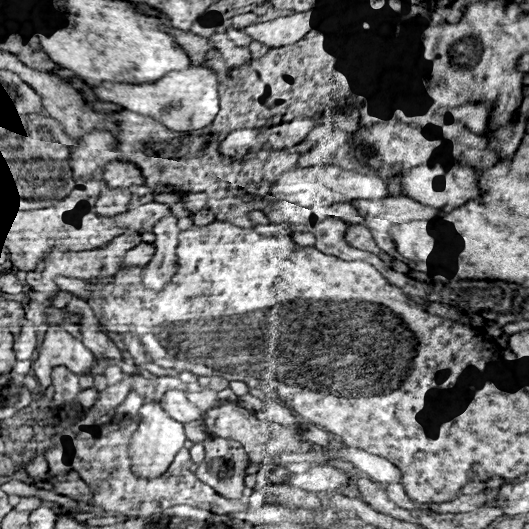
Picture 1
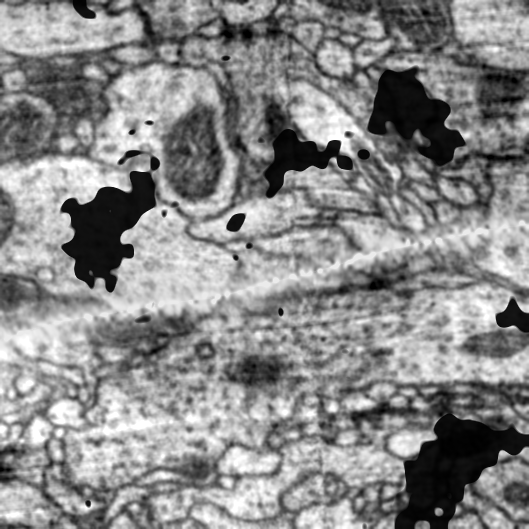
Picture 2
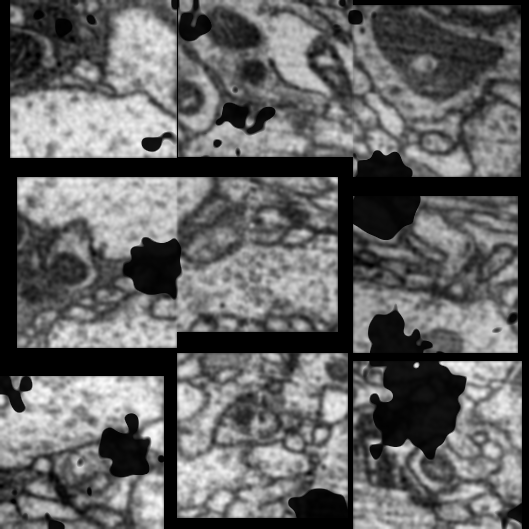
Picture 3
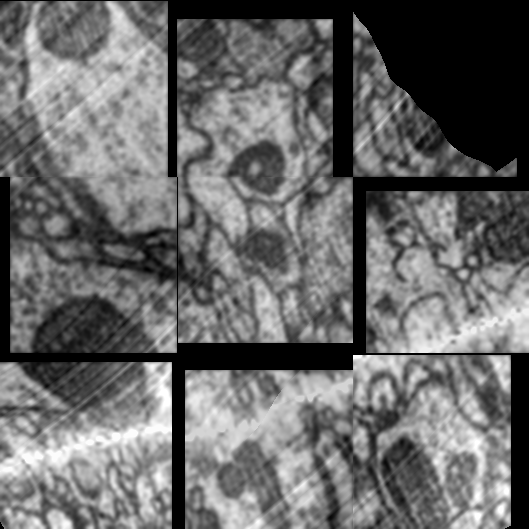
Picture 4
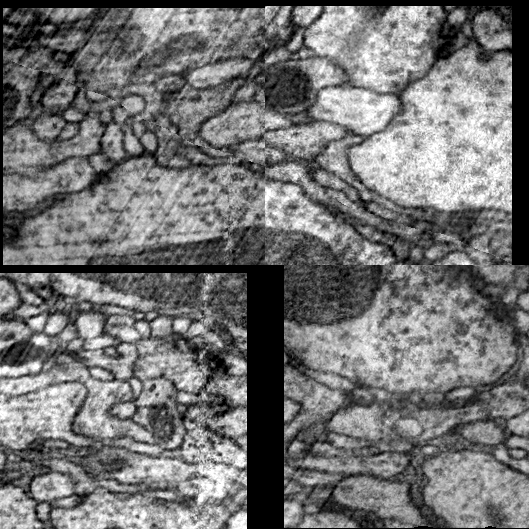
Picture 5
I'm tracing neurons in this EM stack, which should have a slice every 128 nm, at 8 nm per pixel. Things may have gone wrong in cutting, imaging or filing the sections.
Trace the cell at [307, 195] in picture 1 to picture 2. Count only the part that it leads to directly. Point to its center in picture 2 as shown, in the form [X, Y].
[376, 235]

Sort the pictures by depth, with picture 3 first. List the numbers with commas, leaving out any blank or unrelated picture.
3, 2, 4, 5, 1

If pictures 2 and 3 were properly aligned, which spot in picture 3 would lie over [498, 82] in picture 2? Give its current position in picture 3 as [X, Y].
[466, 45]

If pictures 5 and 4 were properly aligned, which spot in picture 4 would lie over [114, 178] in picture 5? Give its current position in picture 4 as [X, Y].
[303, 414]

